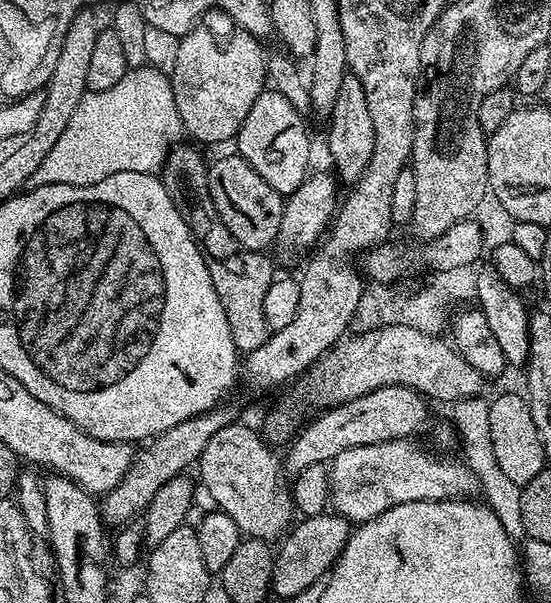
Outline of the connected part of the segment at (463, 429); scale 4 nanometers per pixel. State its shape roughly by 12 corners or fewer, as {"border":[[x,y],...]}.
{"border":[[460,399],[451,421],[483,501],[512,540],[526,538],[521,485],[499,467],[489,401]]}

